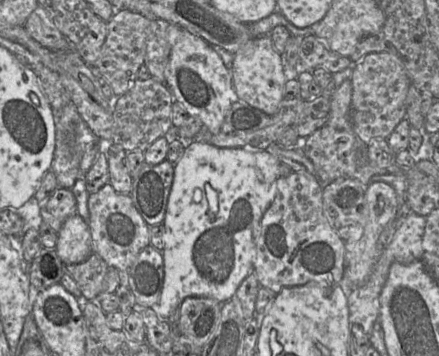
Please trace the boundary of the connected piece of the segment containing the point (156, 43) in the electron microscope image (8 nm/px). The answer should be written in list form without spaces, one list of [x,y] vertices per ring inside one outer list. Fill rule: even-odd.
[[[152,19],[149,26],[145,65],[151,77],[165,83],[166,67],[172,46],[181,33],[181,27],[163,19]]]

